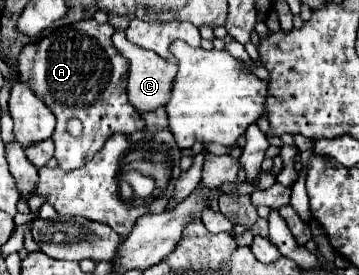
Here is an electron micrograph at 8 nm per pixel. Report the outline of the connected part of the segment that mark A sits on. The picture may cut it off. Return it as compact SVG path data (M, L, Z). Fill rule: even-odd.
M92 20L74 22L62 26L38 42L26 44L18 56L18 78L26 82L38 98L56 116L56 130L52 142L56 146L54 158L64 170L82 168L104 142L114 134L132 134L144 130L140 110L130 106L126 98L126 58L114 50L112 34L116 30L106 22L98 24ZM78 118L84 124L82 136L74 138L66 132L66 122Z

